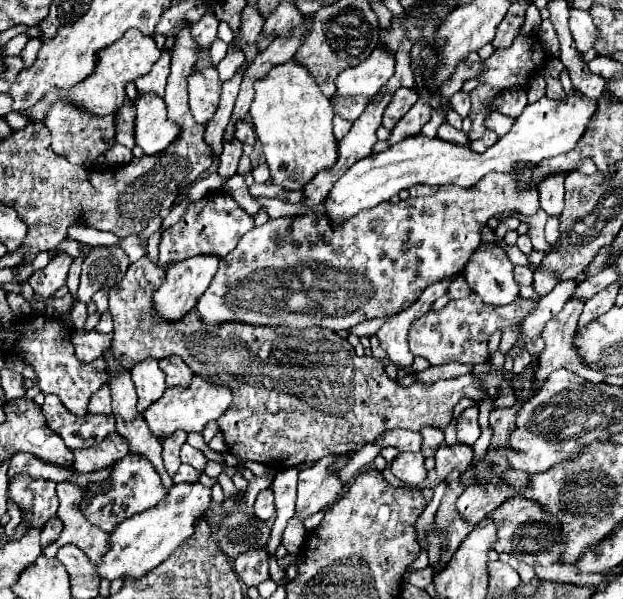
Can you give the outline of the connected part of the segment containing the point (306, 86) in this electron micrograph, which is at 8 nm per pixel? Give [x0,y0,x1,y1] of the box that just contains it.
[249,59,337,191]

